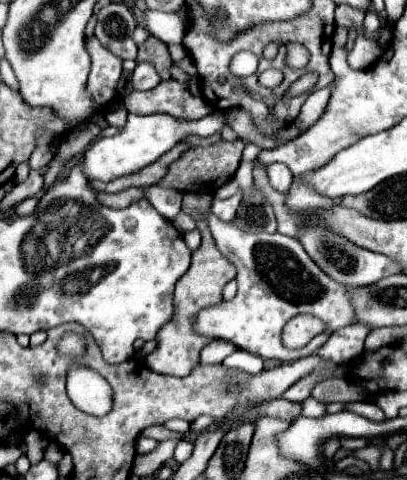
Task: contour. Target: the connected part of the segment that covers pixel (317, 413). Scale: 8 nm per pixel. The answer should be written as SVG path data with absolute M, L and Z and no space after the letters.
M307 397L303 401L303 411L301 415L305 417L323 417L327 411L325 411L325 403L313 399L313 397Z

